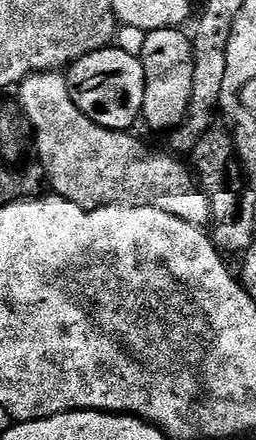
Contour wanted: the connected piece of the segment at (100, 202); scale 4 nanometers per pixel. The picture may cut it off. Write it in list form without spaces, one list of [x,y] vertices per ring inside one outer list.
[[[65,73],[27,74],[18,83],[16,93],[18,106],[34,129],[37,161],[42,162],[49,189],[54,189],[51,191],[57,197],[66,198],[85,210],[95,210],[98,206],[151,206],[185,222],[202,224],[207,221],[208,203],[187,163],[179,160],[173,153],[157,154],[156,151],[149,150],[140,139],[133,138],[133,133],[109,130],[88,120],[88,116],[84,116],[84,112],[80,112],[80,108],[76,108],[76,104],[70,99]]]

